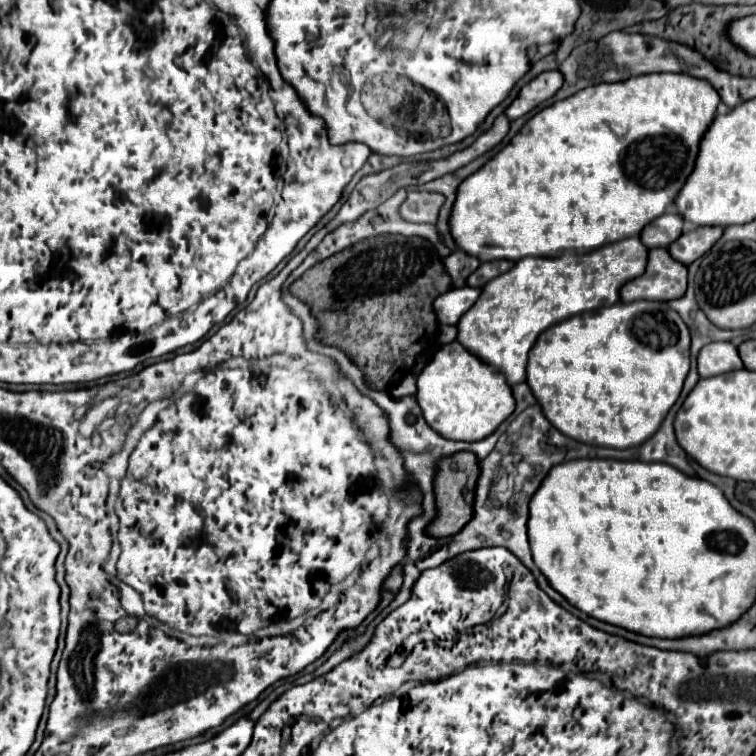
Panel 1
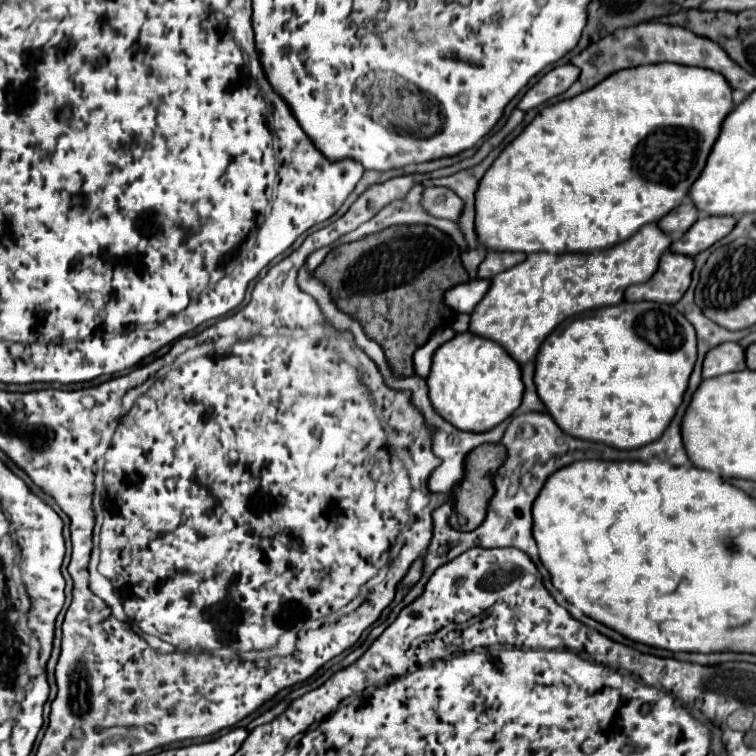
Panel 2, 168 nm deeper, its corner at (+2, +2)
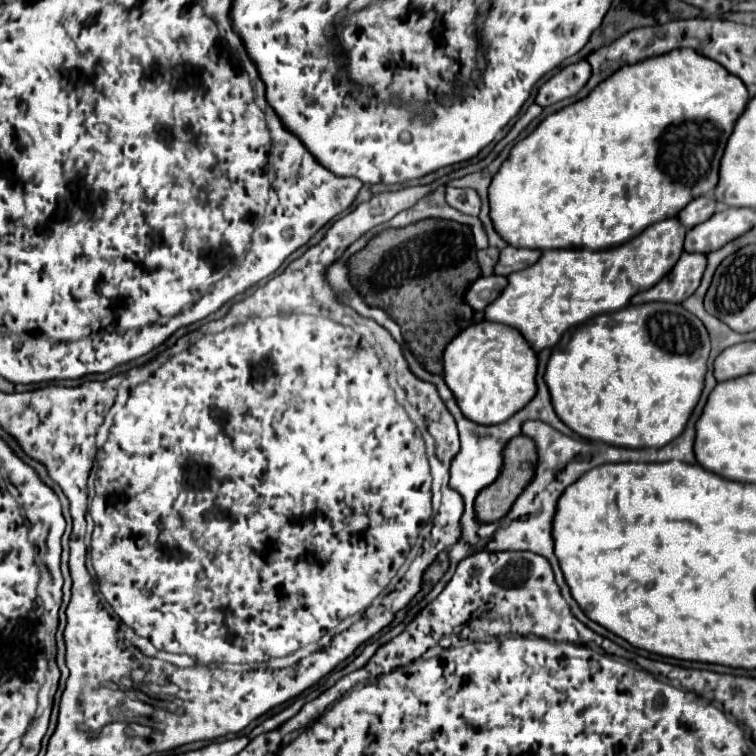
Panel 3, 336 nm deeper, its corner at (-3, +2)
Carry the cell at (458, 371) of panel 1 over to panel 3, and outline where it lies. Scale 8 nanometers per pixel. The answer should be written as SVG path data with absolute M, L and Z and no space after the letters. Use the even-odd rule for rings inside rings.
M482 320L464 328L444 350L444 380L462 412L476 424L500 424L536 396L538 354L512 326Z

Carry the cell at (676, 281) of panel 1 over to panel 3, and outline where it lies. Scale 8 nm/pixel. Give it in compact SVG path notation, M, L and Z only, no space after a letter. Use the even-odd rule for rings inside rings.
M684 252L678 264L652 288L638 292L630 302L644 304L650 300L660 302L684 302L688 296L696 292L700 286L700 278L706 270L706 256L704 254L688 254Z

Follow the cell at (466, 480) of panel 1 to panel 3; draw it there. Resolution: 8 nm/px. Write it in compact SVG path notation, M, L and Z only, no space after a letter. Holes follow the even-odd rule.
M516 436L514 440L508 442L508 446L504 448L504 468L498 476L498 480L494 484L490 484L488 488L484 488L478 498L476 498L476 516L482 522L496 522L502 516L506 516L506 512L510 512L514 500L522 494L522 488L526 488L526 484L530 484L530 480L534 478L534 468L538 464L538 452L536 452L536 444L534 440L530 440L530 436Z

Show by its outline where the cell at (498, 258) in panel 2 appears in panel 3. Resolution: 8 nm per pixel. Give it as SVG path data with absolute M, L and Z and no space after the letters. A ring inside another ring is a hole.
M506 246L506 248L500 252L500 260L498 260L498 264L496 264L494 274L510 276L512 272L518 272L518 270L524 270L524 268L536 264L540 256L542 256L540 250L526 250L526 248Z

